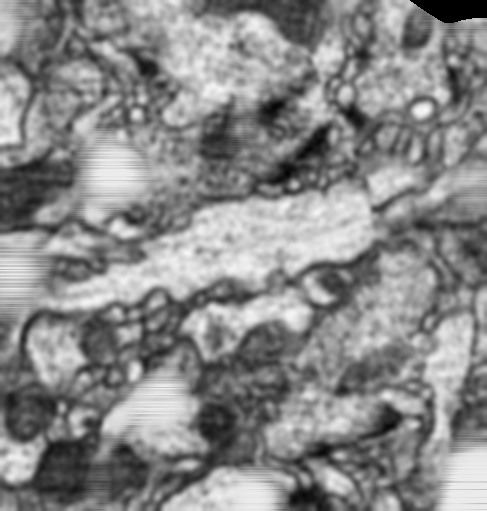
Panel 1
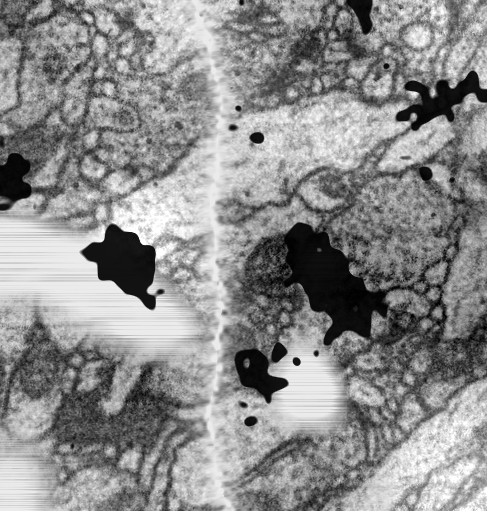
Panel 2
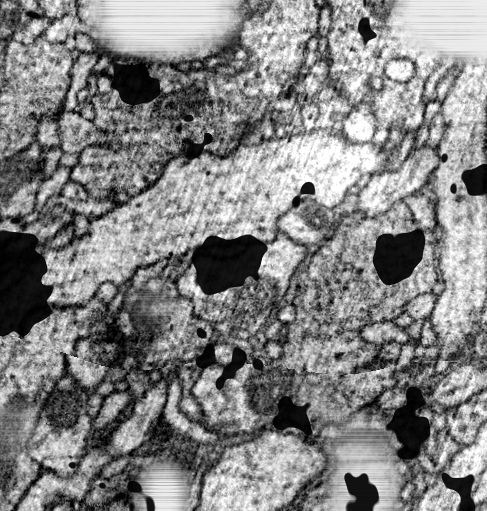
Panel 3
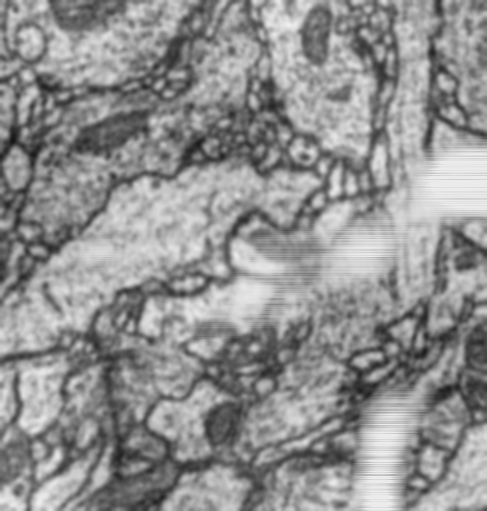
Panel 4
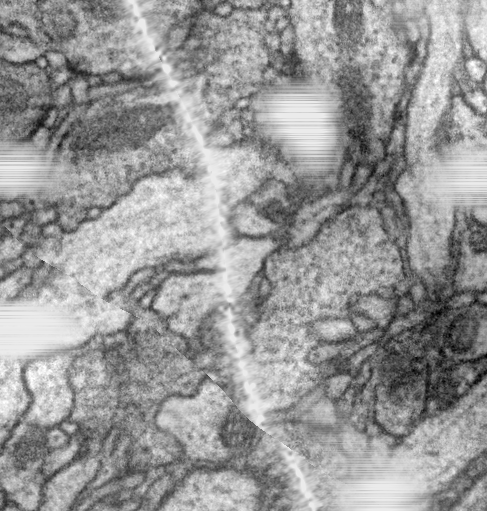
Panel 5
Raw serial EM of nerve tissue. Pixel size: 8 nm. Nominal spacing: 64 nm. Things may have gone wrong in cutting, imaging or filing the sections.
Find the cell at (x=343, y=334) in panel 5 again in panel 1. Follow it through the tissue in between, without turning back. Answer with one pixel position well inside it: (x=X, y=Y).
(x=402, y=402)

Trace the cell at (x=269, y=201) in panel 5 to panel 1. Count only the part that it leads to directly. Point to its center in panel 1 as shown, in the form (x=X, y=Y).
(x=326, y=286)

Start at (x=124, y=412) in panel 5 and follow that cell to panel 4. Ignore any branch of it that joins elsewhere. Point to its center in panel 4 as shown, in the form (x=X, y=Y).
(x=153, y=366)

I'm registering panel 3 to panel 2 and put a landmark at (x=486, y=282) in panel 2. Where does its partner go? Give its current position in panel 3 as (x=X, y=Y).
(x=475, y=313)

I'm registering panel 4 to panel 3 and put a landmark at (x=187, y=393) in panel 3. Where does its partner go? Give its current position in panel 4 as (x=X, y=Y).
(x=141, y=428)

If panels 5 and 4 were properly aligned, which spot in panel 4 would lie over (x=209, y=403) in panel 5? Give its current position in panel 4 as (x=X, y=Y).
(x=199, y=404)

